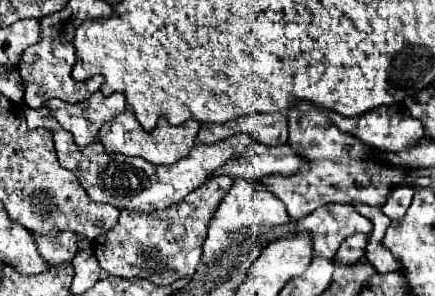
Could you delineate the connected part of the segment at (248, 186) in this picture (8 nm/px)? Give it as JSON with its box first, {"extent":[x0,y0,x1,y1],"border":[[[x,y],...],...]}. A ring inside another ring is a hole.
{"extent":[202,178,290,264],"border":[[[234,178],[234,184],[232,184],[230,192],[224,196],[224,200],[220,202],[214,218],[210,220],[208,238],[204,242],[202,262],[204,264],[214,264],[218,260],[218,256],[222,254],[222,250],[234,242],[234,238],[256,236],[262,228],[272,228],[272,226],[286,224],[288,218],[290,216],[286,212],[284,202],[280,198],[276,198],[276,194],[272,194],[264,182],[250,182],[246,178]]]}

